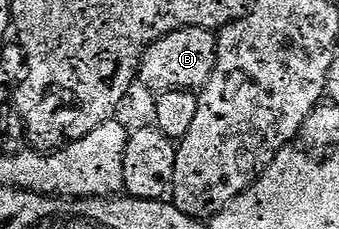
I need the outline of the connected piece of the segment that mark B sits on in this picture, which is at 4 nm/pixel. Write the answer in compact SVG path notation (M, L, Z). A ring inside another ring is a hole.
M194 26L191 29L178 30L171 33L170 36L163 38L161 41L151 45L145 55L145 59L140 62L138 83L155 94L170 91L200 91L207 86L215 70L217 36L214 31L201 29Z

